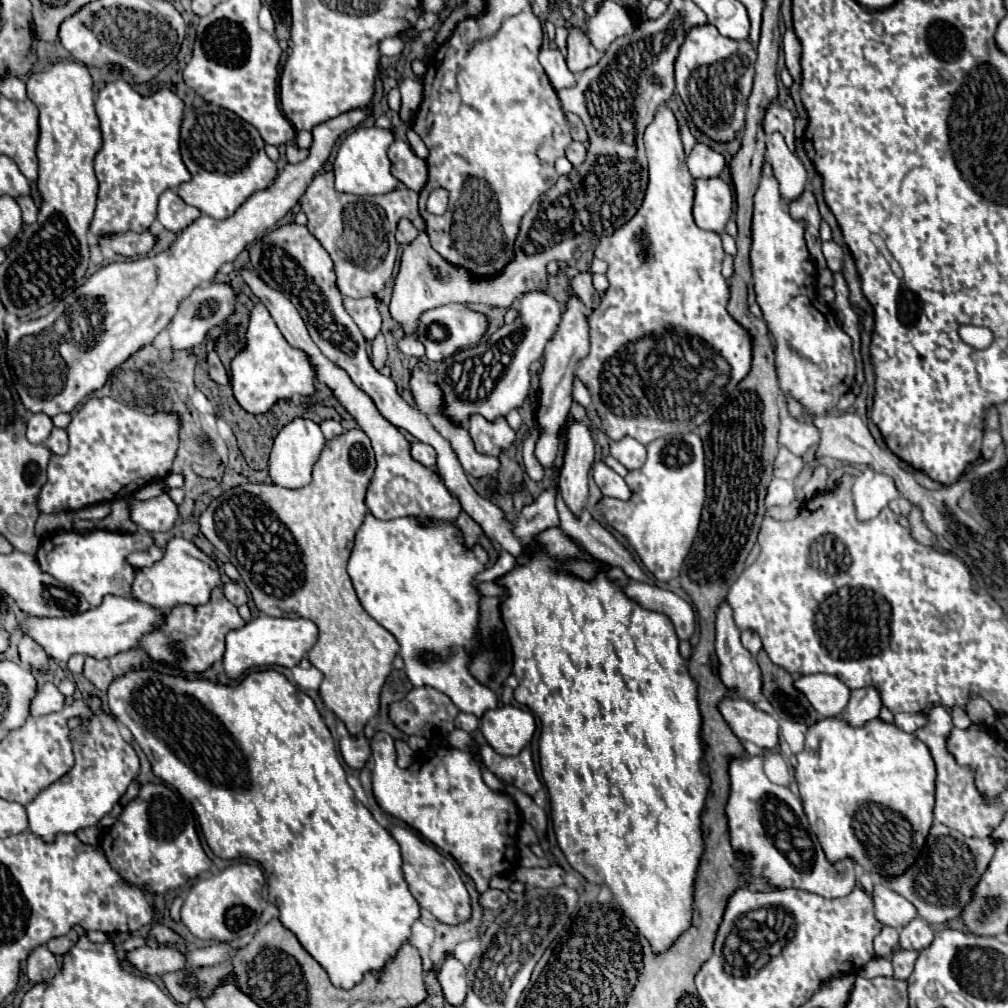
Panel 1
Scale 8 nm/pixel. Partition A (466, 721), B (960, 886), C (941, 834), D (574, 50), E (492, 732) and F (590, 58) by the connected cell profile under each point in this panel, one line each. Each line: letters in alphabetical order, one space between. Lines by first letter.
A
B C
D F
E

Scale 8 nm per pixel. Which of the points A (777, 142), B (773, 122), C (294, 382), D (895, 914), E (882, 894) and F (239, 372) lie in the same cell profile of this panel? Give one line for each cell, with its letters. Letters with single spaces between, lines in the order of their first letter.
A
B
C F
D E

